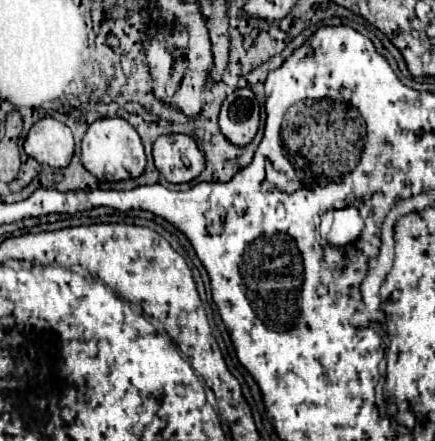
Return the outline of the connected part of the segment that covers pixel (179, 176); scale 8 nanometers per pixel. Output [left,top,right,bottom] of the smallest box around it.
[153,134,205,184]

